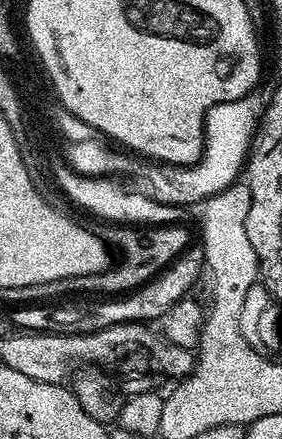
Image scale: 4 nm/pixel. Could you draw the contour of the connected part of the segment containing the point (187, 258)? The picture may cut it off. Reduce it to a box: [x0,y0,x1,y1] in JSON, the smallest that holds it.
[78,245,206,330]

